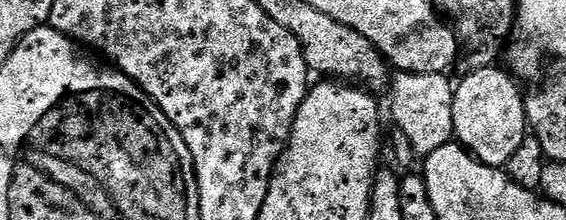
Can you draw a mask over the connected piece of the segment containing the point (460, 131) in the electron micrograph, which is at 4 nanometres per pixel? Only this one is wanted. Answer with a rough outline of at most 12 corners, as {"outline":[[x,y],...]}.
{"outline":[[493,66],[452,94],[455,139],[498,169],[529,131],[521,85]]}

